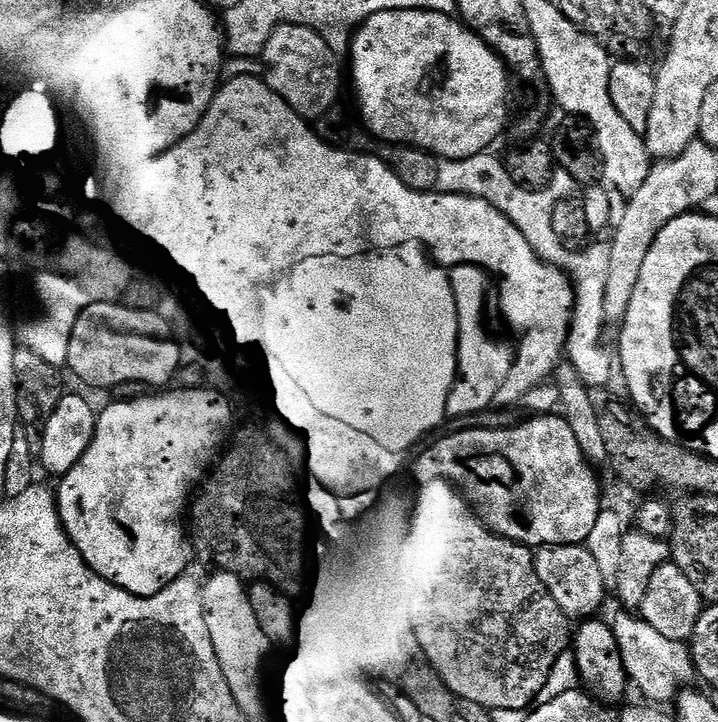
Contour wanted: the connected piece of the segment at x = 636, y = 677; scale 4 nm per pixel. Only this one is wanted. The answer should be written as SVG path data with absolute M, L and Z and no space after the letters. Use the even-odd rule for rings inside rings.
M639 615L618 617L614 620L614 631L620 642L620 652L624 655L624 665L631 683L640 687L642 695L649 696L644 698L652 702L675 701L680 693L691 685L688 683L691 682L697 665L685 641L660 634Z

